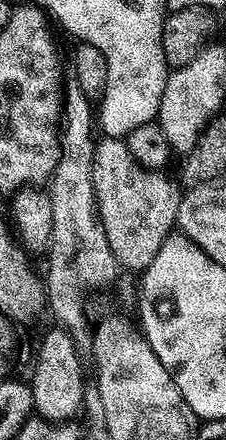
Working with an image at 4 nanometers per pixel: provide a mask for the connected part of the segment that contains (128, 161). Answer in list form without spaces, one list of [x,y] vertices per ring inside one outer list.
[[[104,136],[94,141],[91,180],[97,216],[118,267],[143,272],[155,260],[163,240],[174,233],[183,190],[167,175],[138,164],[135,156],[131,156],[128,141]]]

